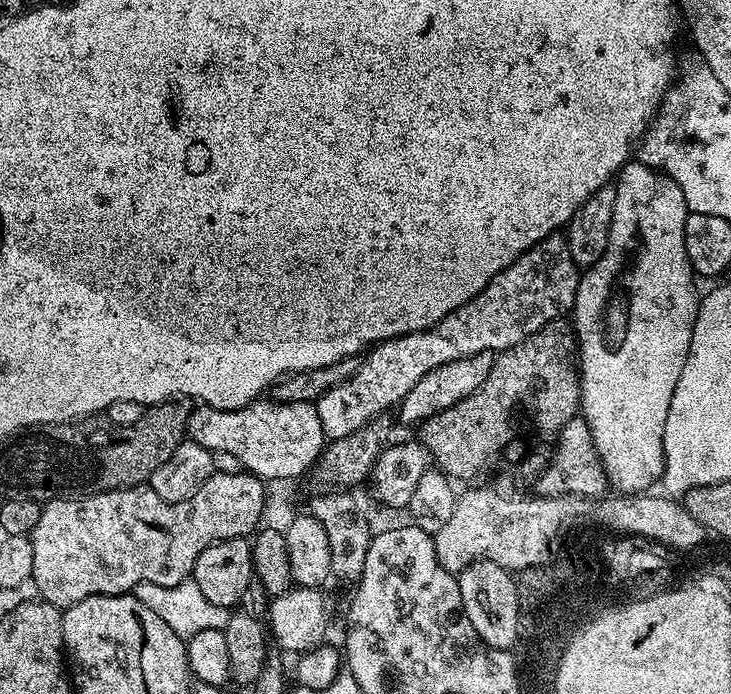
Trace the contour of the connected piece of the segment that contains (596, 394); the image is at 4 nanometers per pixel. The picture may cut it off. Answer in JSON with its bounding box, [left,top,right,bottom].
[574,162,700,494]

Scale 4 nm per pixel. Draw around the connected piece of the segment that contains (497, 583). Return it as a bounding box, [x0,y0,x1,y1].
[458,560,517,650]

